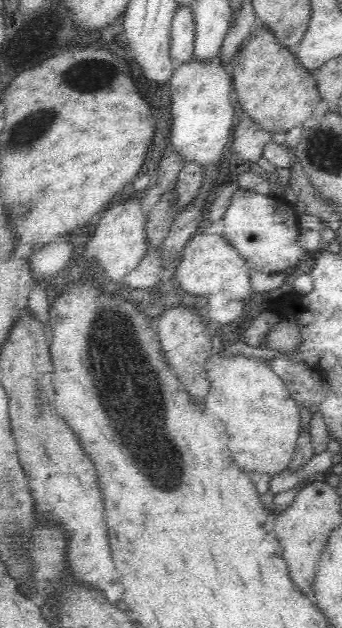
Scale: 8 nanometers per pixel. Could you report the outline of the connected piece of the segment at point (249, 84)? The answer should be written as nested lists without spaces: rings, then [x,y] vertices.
[[[265,26],[249,34],[231,58],[229,68],[238,103],[243,111],[249,113],[249,117],[258,126],[274,134],[288,133],[293,127],[303,126],[322,100],[311,71],[307,71],[297,61],[293,48],[281,46],[277,36]]]

